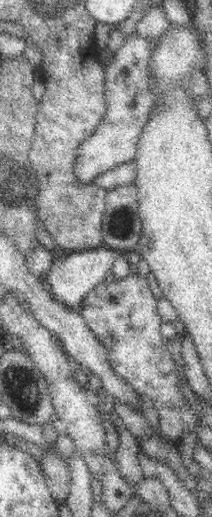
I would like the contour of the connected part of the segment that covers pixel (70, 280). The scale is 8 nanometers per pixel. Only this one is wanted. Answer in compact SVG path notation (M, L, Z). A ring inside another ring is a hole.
M106 247L101 250L76 251L66 260L56 260L50 273L45 277L47 280L44 285L46 288L48 286L50 296L56 302L63 304L70 310L78 310L88 292L106 281L116 258L122 255L121 252Z

